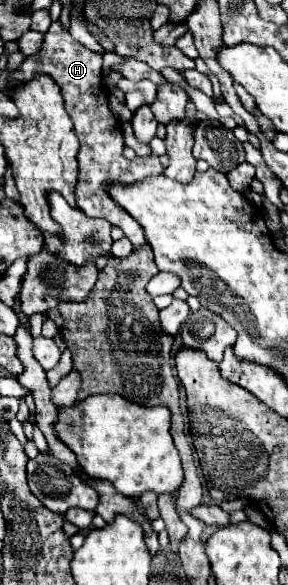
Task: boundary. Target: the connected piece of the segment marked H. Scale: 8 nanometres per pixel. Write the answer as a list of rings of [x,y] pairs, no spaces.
[[[54,20],[50,30],[46,32],[44,44],[38,50],[38,54],[28,56],[22,66],[16,72],[16,80],[22,78],[32,78],[32,74],[42,72],[50,74],[56,84],[62,88],[64,104],[66,110],[74,122],[76,136],[80,140],[80,152],[76,156],[78,160],[78,184],[76,184],[76,204],[78,208],[92,218],[104,218],[110,224],[118,226],[124,236],[132,242],[134,250],[144,248],[144,232],[140,230],[140,224],[130,218],[120,206],[116,206],[108,194],[106,186],[108,182],[138,182],[144,176],[152,174],[162,174],[164,166],[160,164],[156,154],[150,156],[136,156],[134,160],[128,160],[122,150],[124,150],[124,138],[120,130],[120,122],[114,118],[114,114],[108,108],[108,90],[102,84],[102,54],[92,52],[84,48],[80,42],[72,38],[72,34],[62,26],[60,20]]]

